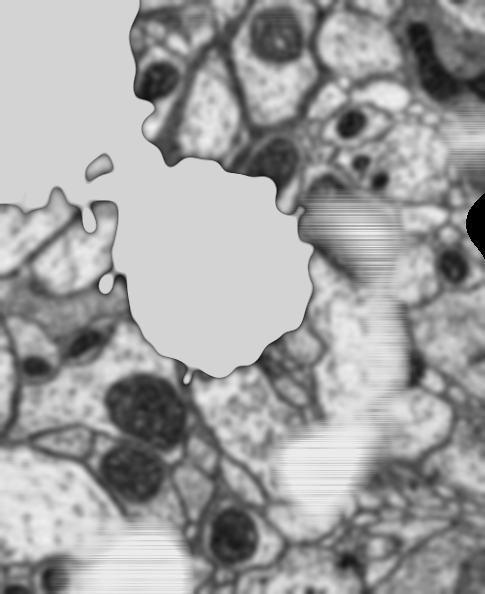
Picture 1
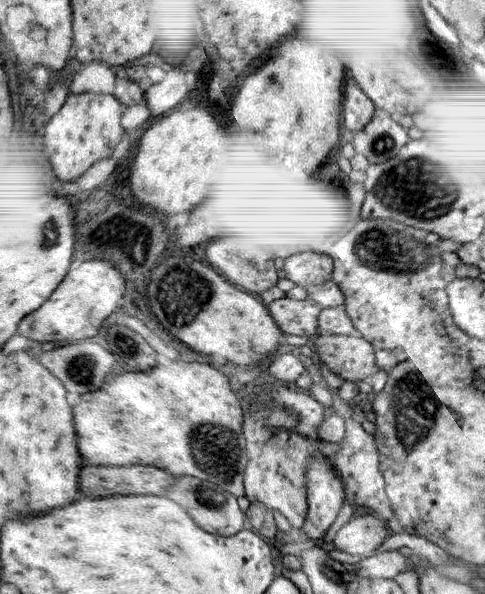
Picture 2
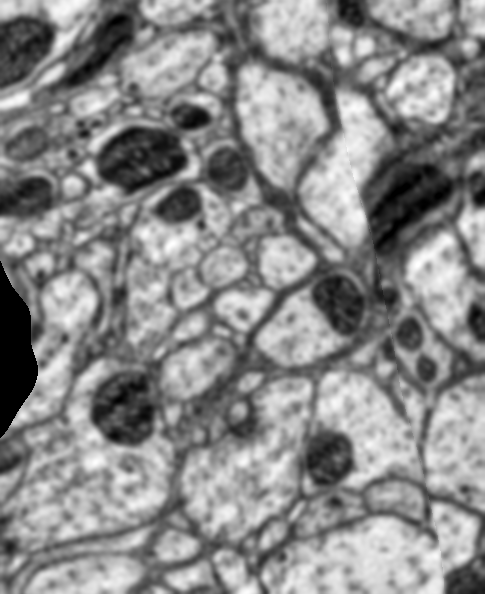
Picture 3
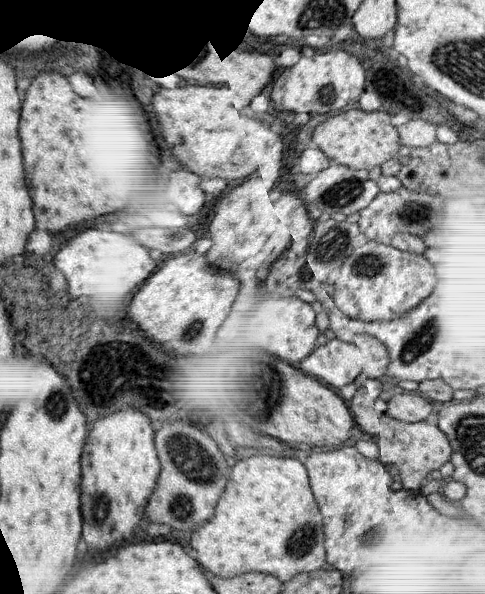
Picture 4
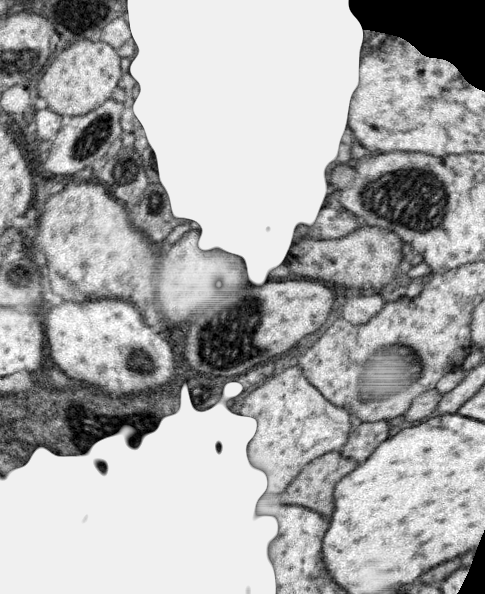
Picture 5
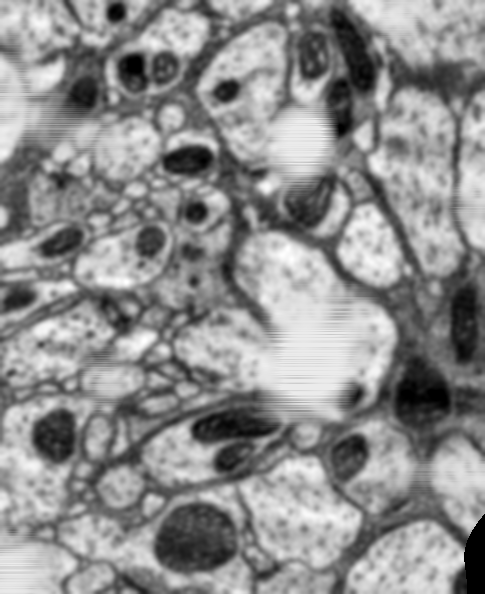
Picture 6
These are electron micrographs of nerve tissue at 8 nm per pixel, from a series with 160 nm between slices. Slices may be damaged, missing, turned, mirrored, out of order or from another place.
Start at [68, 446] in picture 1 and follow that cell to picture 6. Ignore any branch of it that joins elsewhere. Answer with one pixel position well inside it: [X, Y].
[297, 584]

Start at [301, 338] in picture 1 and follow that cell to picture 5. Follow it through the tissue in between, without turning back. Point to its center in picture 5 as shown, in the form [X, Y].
[370, 258]

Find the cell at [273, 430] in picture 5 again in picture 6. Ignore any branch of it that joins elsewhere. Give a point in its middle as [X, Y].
[296, 513]

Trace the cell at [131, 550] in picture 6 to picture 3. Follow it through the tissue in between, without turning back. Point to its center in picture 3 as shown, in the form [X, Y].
[244, 484]

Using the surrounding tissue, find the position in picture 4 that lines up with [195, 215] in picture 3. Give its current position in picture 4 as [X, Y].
[368, 286]

